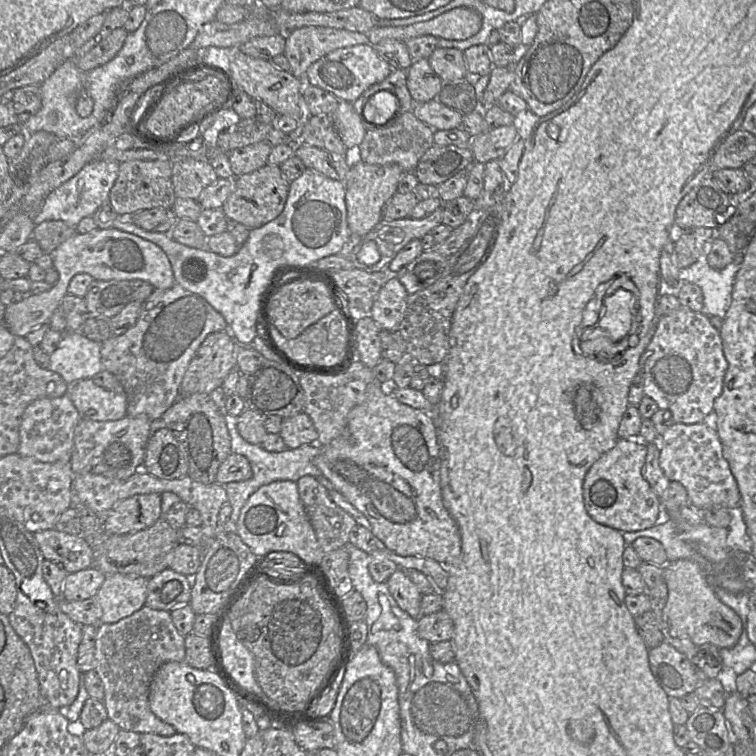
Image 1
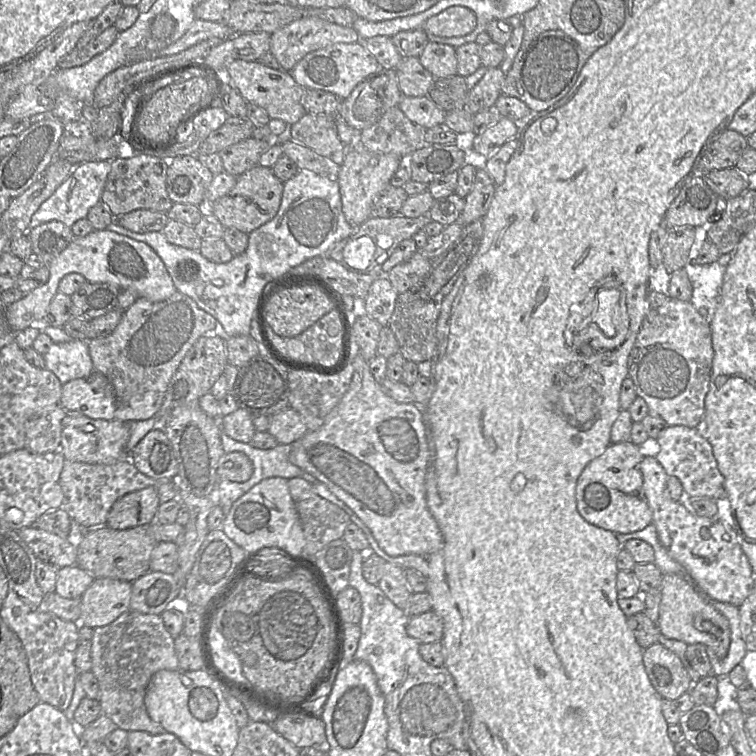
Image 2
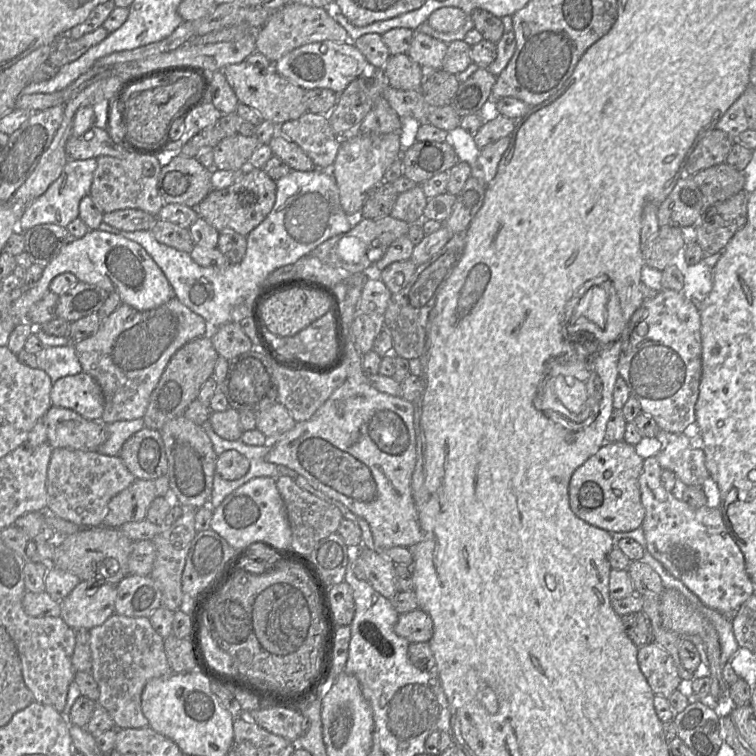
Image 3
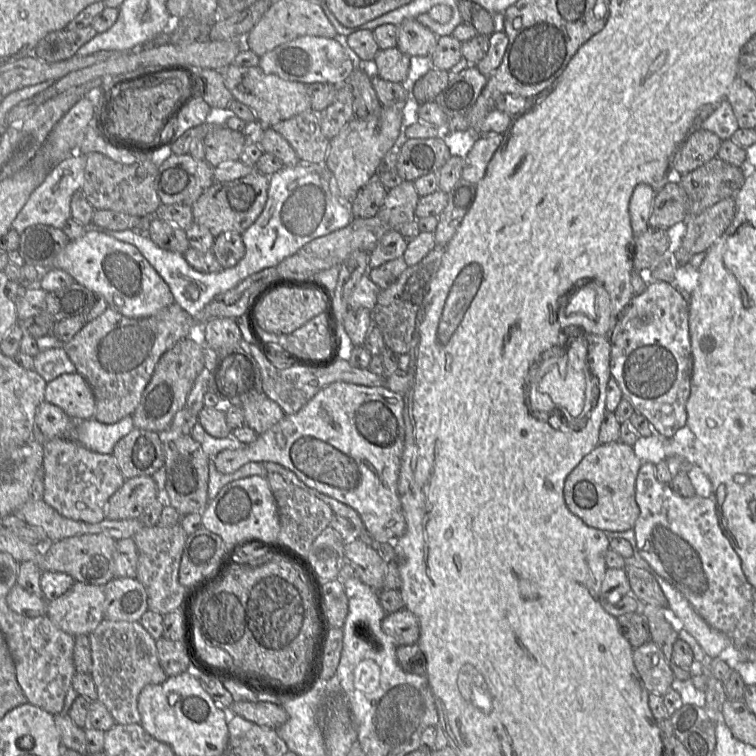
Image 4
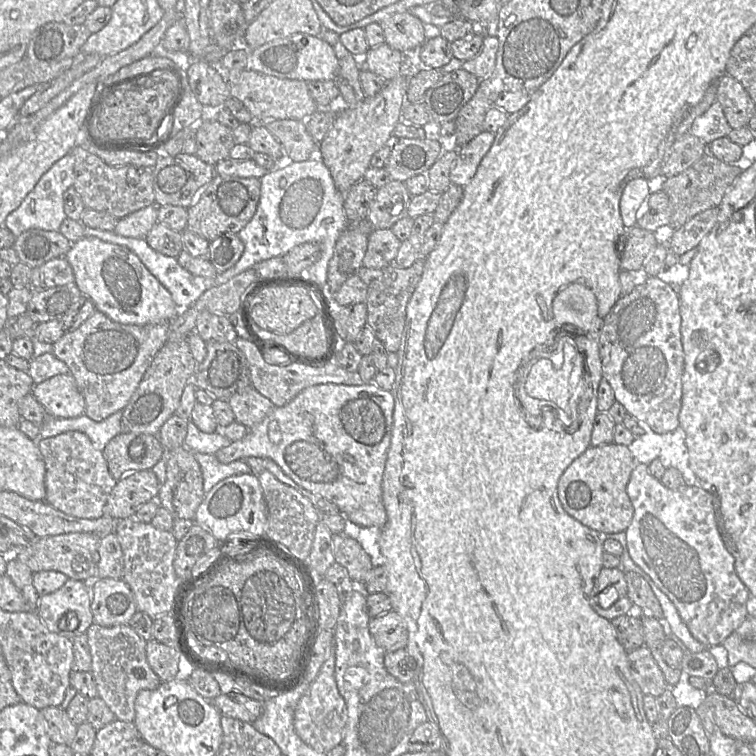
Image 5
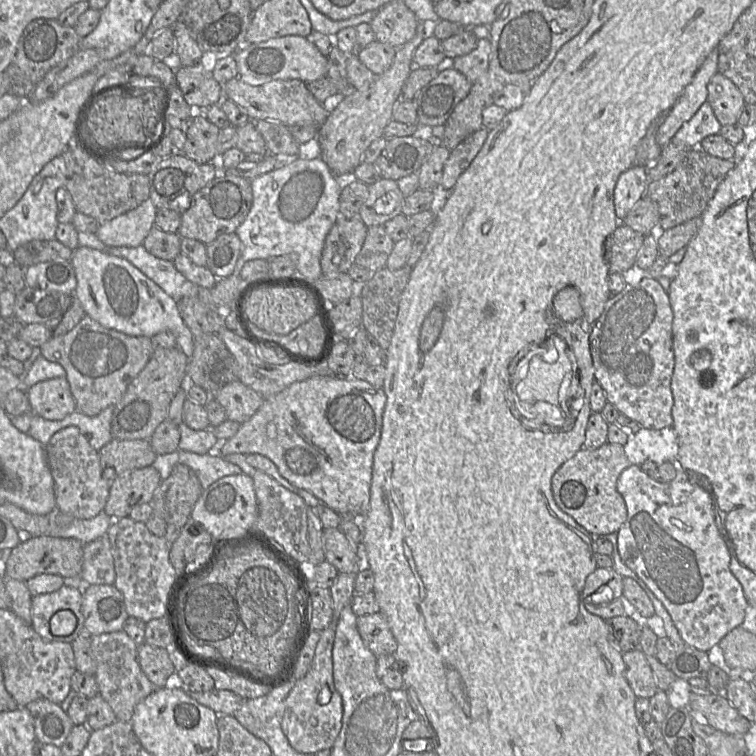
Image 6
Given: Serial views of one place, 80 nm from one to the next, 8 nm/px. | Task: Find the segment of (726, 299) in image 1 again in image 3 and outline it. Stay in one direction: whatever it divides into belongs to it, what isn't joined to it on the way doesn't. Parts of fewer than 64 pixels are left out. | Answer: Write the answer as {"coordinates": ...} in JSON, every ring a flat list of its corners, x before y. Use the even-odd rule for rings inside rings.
{"coordinates":[[682,259,674,264,684,277,682,293,684,296,697,304,701,303,711,292,713,287,713,269,704,262,689,265]]}

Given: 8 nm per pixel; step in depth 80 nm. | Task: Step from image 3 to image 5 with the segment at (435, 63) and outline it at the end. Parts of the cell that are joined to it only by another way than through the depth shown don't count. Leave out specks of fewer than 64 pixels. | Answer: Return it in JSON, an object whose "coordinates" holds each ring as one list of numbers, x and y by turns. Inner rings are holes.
{"coordinates":[[410,12,393,14,384,19,379,25,384,32,385,44,401,53,420,49,427,40,423,23]]}

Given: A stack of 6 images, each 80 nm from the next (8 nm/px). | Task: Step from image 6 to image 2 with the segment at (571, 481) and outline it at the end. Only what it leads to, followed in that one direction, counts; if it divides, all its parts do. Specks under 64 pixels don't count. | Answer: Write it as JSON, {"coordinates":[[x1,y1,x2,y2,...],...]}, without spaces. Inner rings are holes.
{"coordinates":[[631,440,611,443,605,452,592,460,577,480,576,501,579,514,590,524,609,530,614,534,627,534,640,531,653,522,653,513,643,490,641,463,644,456,639,446]]}

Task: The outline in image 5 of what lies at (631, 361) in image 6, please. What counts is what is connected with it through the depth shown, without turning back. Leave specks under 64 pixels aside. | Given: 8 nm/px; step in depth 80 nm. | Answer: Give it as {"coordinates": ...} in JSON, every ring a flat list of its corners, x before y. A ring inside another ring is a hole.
{"coordinates":[[649,276,630,294,618,299,603,319,596,340,603,378,612,387,615,400,657,434,678,428,684,372,678,291,659,278]]}

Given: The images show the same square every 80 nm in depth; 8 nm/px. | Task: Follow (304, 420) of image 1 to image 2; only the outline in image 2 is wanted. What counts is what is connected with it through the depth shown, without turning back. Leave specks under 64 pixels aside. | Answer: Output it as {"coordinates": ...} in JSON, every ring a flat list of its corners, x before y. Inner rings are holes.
{"coordinates":[[288,408,269,417,270,425,267,432,279,444,293,444,308,432,308,428,302,421,300,415,292,408]]}

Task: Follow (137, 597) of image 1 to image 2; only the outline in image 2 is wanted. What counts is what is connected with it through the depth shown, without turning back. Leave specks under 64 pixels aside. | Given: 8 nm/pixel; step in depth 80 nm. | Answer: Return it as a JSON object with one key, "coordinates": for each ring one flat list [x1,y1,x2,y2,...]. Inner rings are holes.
{"coordinates":[[98,578,86,589,80,598,81,614,79,626,97,628,115,621,130,611,132,582]]}

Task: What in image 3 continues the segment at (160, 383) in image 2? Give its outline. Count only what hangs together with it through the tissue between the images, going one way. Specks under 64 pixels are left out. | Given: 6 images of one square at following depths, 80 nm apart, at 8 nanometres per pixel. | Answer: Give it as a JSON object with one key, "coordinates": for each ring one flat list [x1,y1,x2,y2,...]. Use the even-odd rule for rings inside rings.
{"coordinates":[[176,297,158,308,139,311,127,304,122,304,102,320,98,331,77,342,72,342,82,367,82,372,92,376,99,384,104,398,104,411,101,420,104,424,117,421,142,418,149,404,150,396,171,357,183,345,191,340,210,336,206,320,190,310]]}

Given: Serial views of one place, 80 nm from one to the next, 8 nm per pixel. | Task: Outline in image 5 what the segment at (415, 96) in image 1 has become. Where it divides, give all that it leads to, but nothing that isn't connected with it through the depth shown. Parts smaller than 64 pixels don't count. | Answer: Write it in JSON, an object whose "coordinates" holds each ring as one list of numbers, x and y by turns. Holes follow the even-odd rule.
{"coordinates":[[383,43,367,51,364,68,389,81,400,75,402,62,403,53]]}

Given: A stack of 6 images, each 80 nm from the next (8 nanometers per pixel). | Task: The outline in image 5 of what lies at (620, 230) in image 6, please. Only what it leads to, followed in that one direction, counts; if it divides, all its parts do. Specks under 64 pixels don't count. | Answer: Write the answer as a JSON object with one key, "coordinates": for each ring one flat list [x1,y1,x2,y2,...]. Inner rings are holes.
{"coordinates":[[638,226,626,228,618,242,621,270,638,271,658,245,654,233]]}

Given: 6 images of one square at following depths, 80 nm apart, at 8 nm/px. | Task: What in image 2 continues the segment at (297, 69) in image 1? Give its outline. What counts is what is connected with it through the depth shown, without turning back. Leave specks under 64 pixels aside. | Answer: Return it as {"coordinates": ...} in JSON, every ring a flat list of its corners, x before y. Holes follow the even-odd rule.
{"coordinates":[[318,17,295,20,271,34,270,53,284,71,290,71,308,53,337,43,359,42,360,37,352,27,342,26]]}

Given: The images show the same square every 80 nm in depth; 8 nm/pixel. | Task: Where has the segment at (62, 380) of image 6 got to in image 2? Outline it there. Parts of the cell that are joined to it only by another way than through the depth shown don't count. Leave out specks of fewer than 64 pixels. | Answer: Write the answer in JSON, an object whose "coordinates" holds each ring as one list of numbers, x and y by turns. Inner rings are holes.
{"coordinates":[[94,371,87,377,62,384,59,405,68,413,79,413,91,419,113,420,115,390,104,374]]}

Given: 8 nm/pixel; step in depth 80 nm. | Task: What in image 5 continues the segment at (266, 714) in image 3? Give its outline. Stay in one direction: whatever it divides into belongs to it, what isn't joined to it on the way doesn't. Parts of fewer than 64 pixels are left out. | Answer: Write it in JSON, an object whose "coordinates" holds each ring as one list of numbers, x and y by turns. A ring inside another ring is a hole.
{"coordinates":[[239,692,221,693,208,700,222,716,253,723,263,711,263,702,250,699]]}

